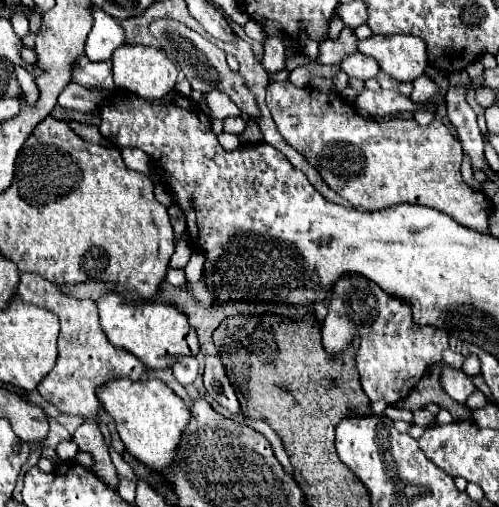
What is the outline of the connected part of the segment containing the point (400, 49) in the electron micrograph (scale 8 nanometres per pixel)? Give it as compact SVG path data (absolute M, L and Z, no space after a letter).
M370 36L356 42L358 52L372 56L380 70L398 82L412 82L428 66L426 46L416 36Z

